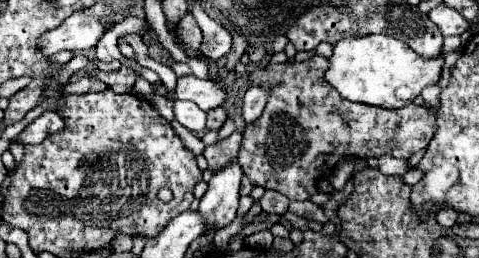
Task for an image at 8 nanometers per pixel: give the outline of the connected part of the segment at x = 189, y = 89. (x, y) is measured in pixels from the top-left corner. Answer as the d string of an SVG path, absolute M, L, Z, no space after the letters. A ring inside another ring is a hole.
M185 76L179 78L175 96L179 100L191 100L195 102L201 110L209 112L227 102L227 90L213 80L201 80L197 76Z

